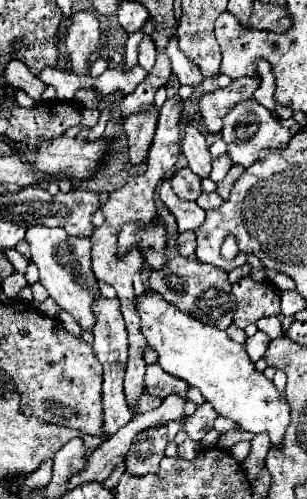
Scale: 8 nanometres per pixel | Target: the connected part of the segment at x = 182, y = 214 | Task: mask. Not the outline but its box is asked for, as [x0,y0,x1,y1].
[159,180,205,232]

